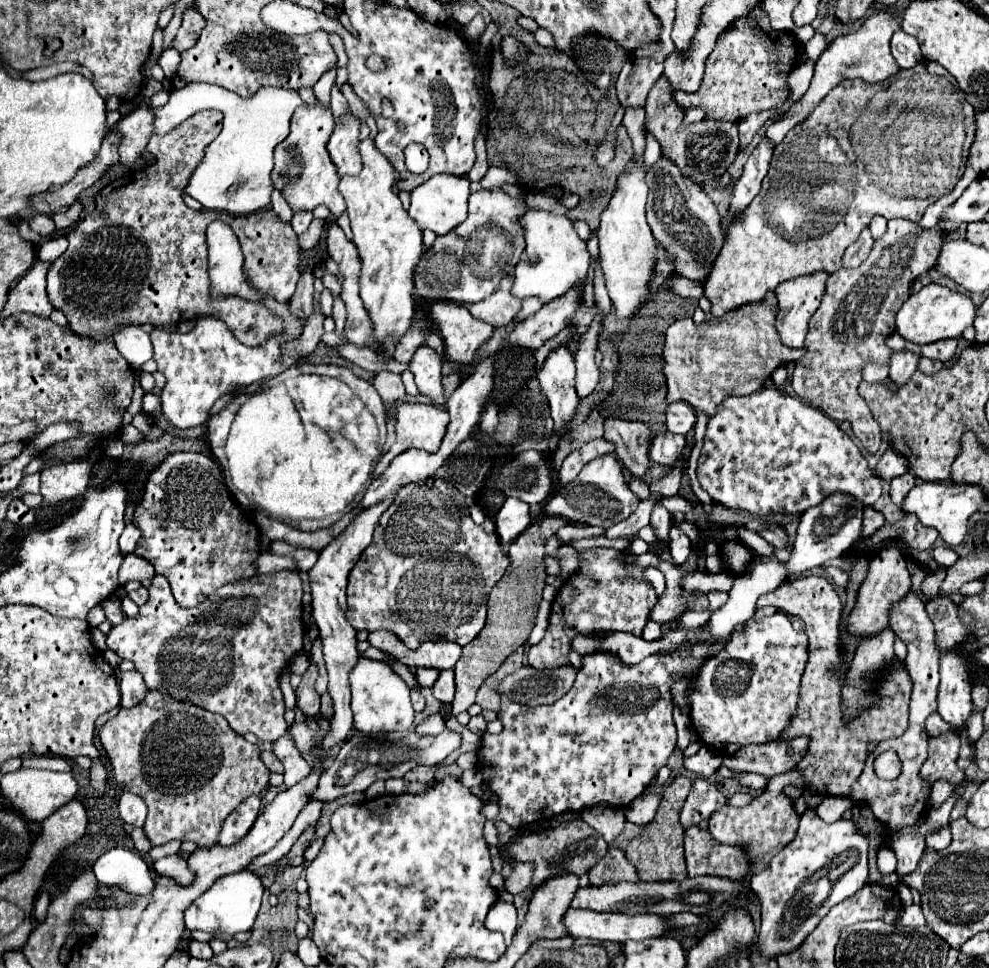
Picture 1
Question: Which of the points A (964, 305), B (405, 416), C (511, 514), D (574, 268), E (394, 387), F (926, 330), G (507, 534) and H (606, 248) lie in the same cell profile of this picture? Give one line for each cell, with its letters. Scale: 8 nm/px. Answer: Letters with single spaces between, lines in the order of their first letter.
A F
B
C G
D
E
H

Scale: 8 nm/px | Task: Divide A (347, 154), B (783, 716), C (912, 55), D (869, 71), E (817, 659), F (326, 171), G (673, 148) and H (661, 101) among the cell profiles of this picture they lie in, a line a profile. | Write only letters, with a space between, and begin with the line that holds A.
A
B
C
D
E
F
G H

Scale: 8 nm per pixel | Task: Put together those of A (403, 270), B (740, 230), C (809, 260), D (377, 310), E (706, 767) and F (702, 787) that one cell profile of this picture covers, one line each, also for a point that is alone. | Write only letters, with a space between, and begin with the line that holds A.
A D
B C
E
F

